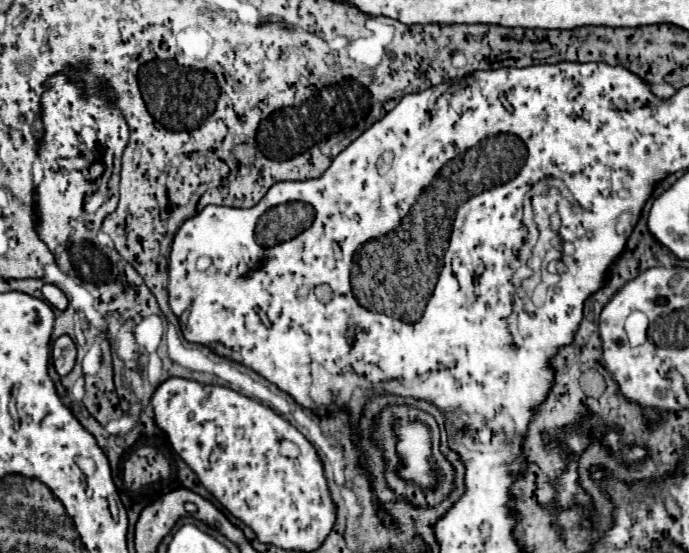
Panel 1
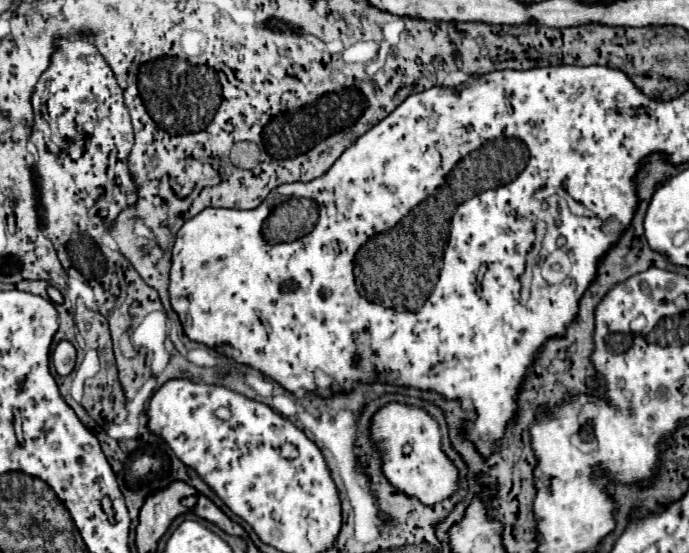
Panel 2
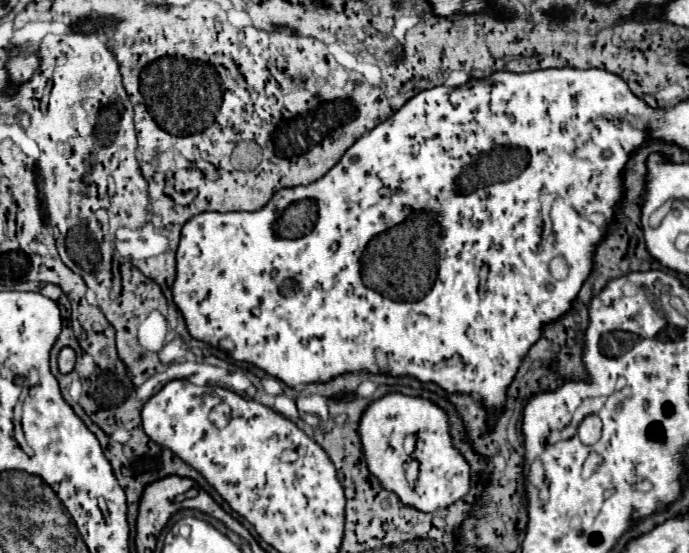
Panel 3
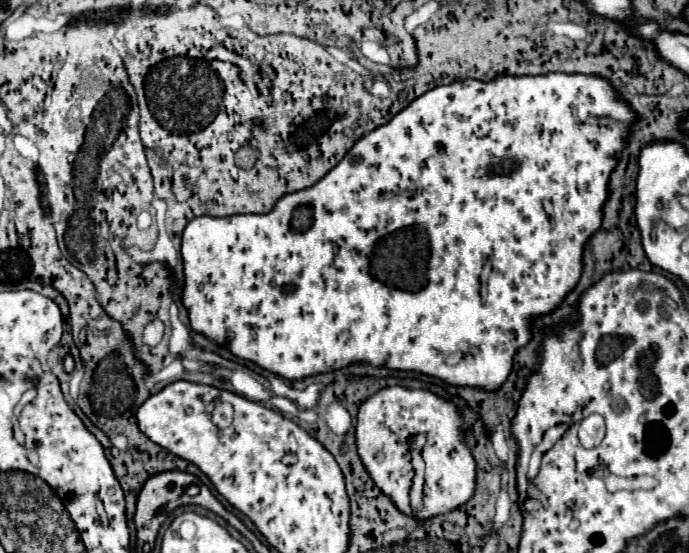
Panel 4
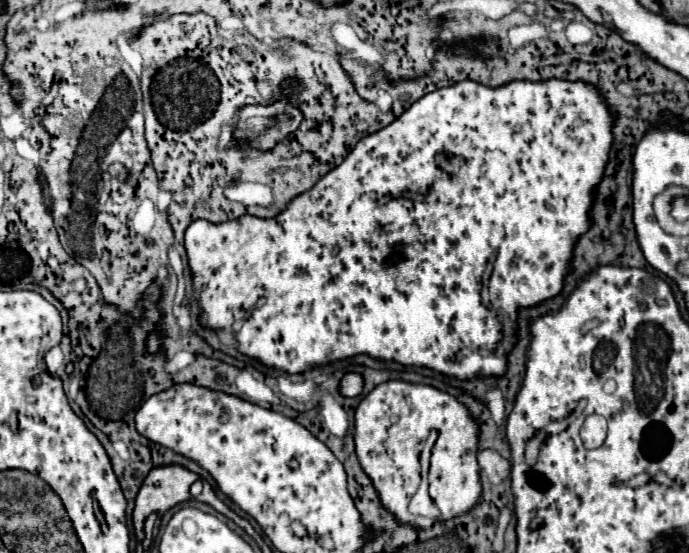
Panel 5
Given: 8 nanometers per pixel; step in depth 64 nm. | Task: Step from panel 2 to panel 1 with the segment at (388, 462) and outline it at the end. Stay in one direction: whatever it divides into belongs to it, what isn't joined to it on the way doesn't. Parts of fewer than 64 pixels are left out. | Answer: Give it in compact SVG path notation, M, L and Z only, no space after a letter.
M406 424L406 426L396 426L398 434L398 452L402 456L402 470L400 476L406 480L414 480L424 488L432 488L436 484L436 474L432 472L432 464L428 462L430 456L430 432L424 424Z

